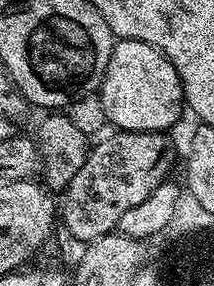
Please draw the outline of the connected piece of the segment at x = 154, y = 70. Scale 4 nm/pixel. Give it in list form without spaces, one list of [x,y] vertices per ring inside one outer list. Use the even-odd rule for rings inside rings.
[[[116,39],[101,81],[101,95],[108,121],[124,132],[166,133],[185,112],[183,84],[177,70],[159,49],[140,40]]]

